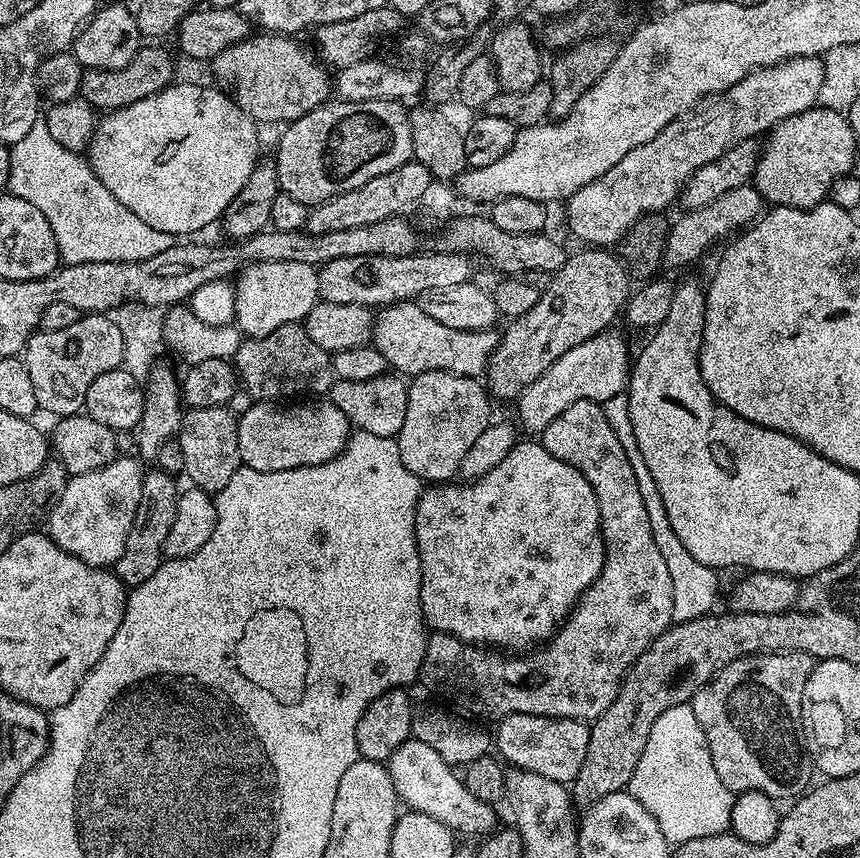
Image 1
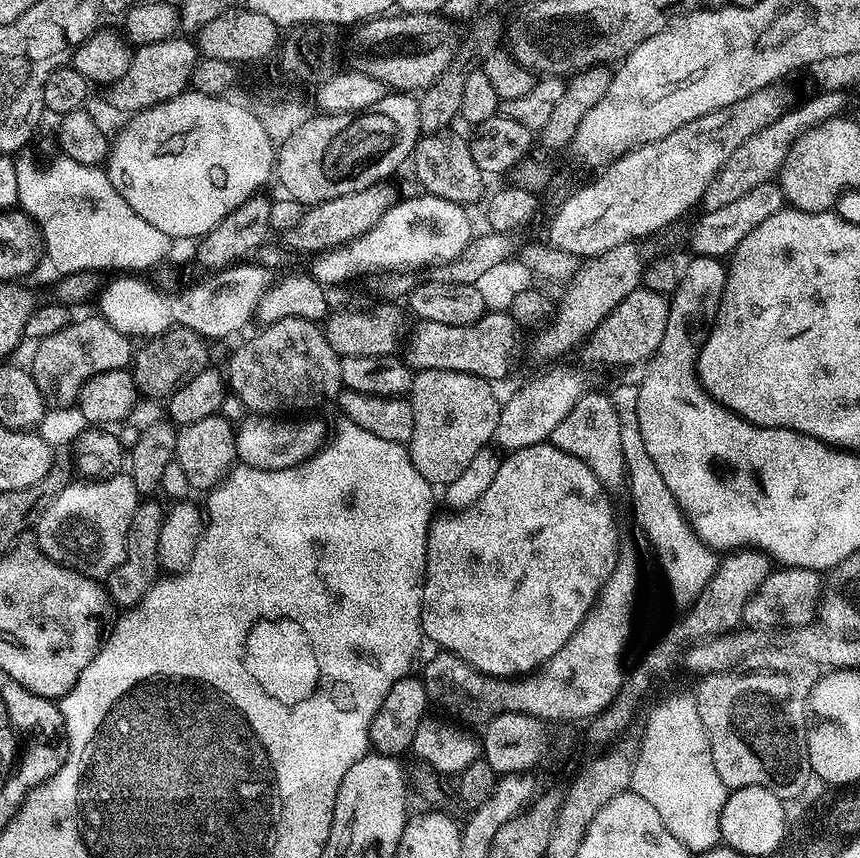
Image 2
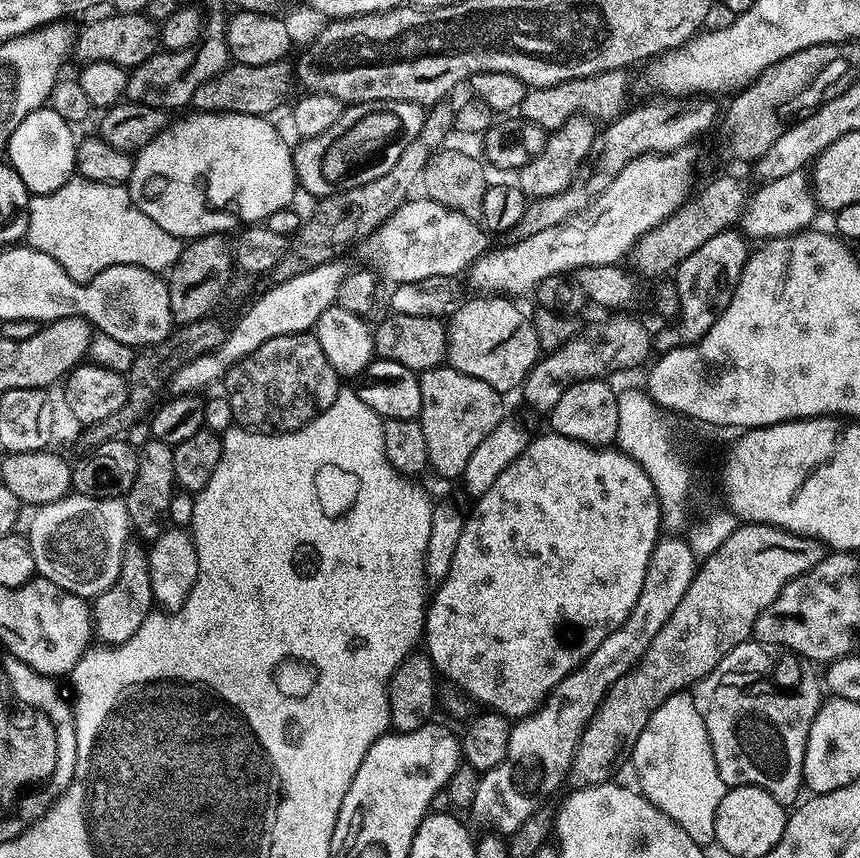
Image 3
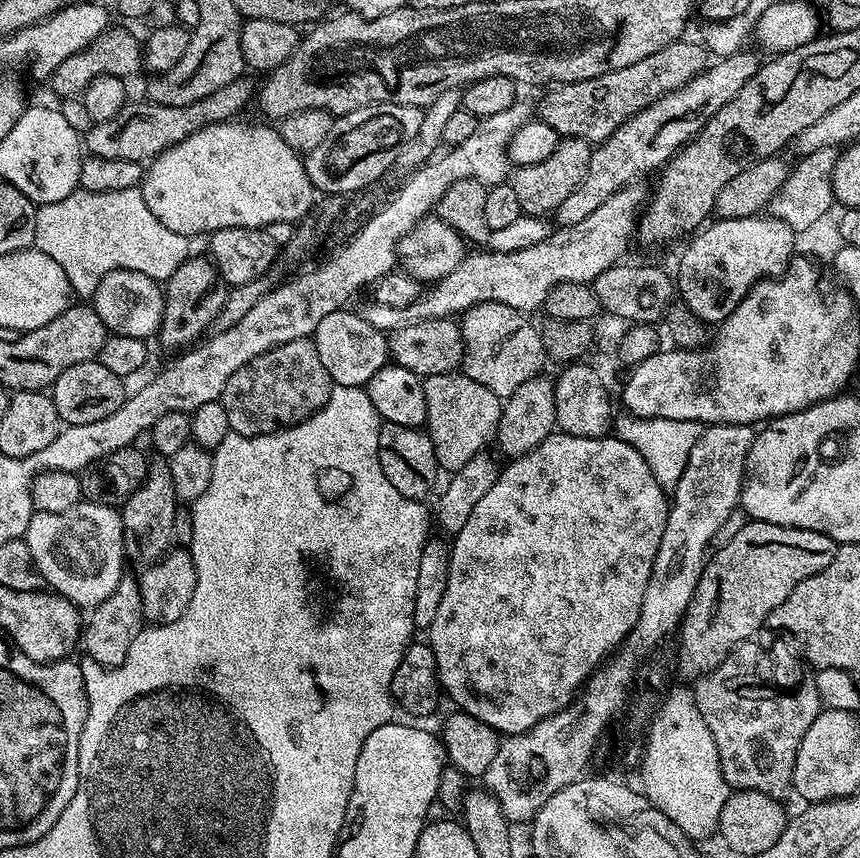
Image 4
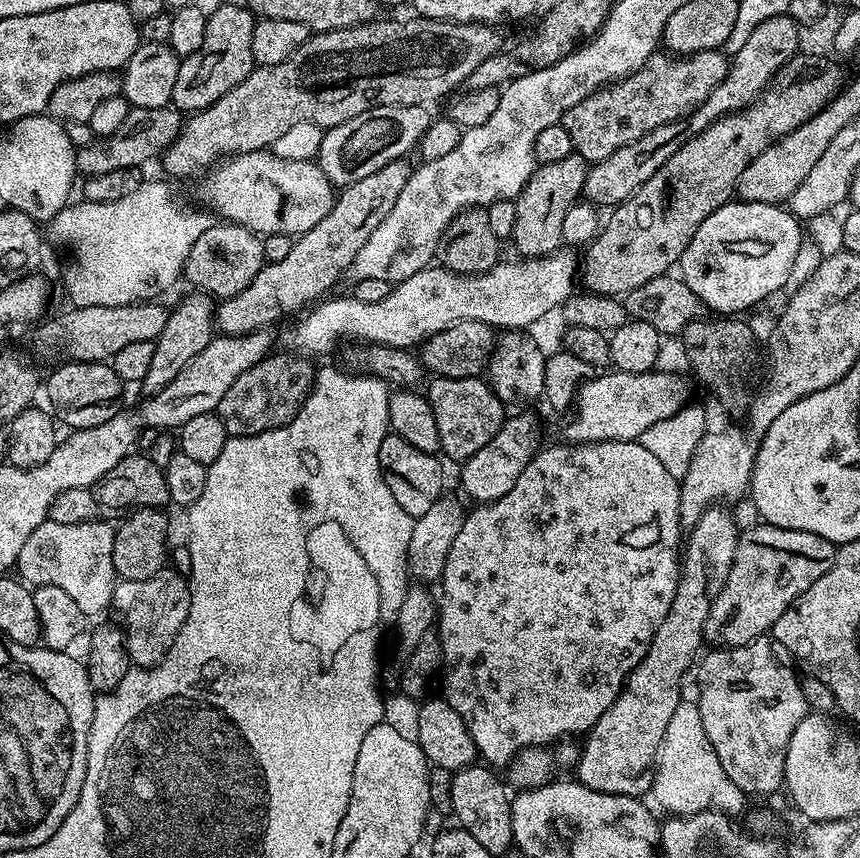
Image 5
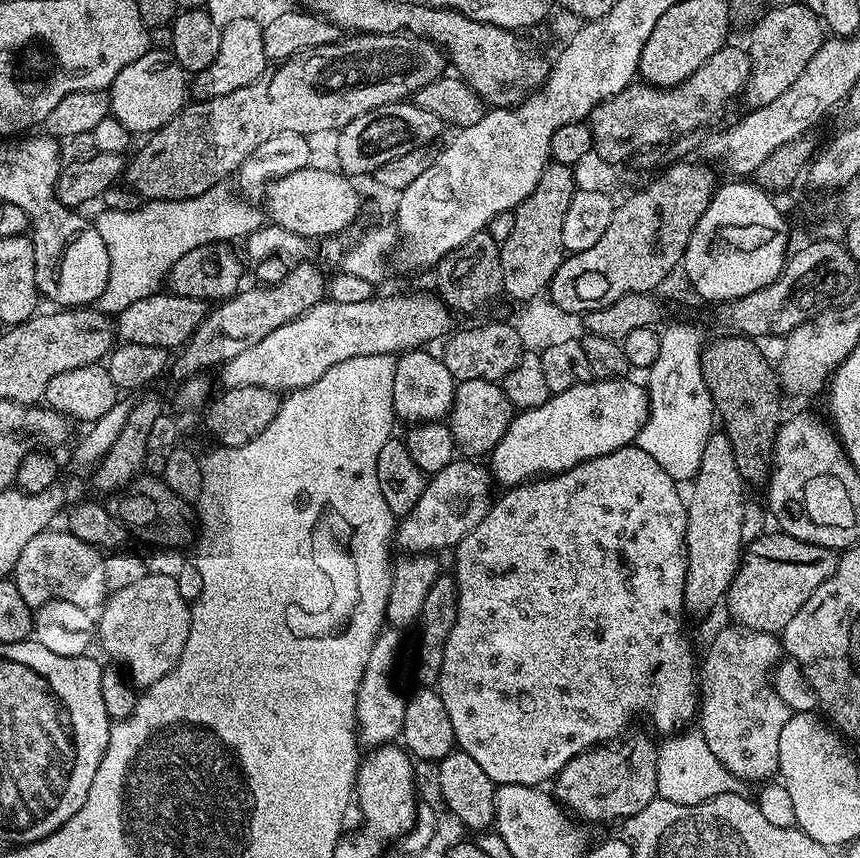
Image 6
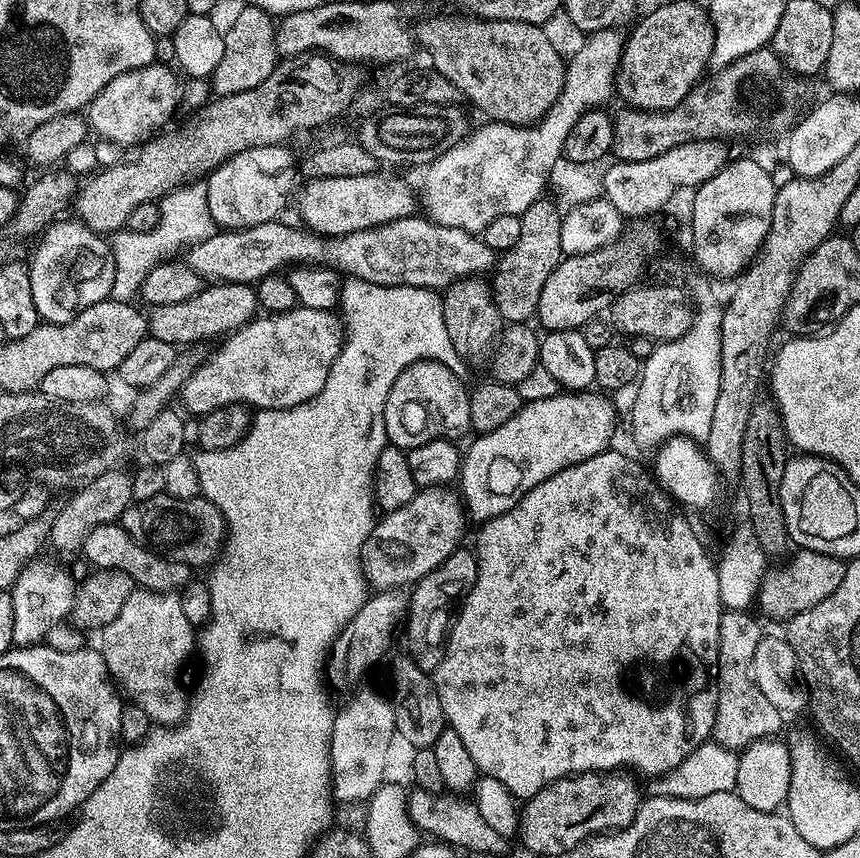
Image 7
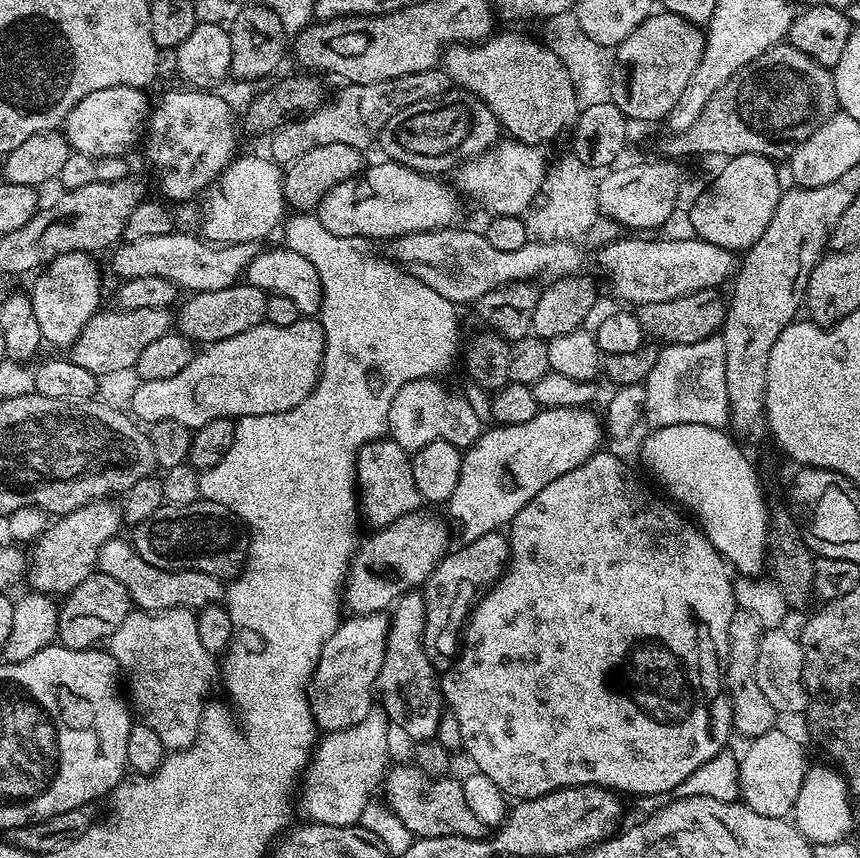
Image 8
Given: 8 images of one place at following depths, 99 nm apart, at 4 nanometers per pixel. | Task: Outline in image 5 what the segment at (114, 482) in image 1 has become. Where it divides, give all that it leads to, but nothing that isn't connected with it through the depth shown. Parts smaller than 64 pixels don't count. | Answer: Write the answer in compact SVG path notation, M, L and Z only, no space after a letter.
M97 518L86 522L54 522L44 520L18 554L14 565L19 579L28 586L38 586L66 591L74 598L85 617L96 616L112 603L112 595L118 583L114 570L114 528Z

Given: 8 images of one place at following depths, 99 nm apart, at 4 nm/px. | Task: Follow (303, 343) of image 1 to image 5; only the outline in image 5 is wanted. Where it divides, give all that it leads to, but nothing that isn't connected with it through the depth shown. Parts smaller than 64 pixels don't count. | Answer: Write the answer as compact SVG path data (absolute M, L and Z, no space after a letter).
M270 354L234 380L219 403L217 415L229 437L250 437L289 424L315 384L316 368L309 359L296 354Z

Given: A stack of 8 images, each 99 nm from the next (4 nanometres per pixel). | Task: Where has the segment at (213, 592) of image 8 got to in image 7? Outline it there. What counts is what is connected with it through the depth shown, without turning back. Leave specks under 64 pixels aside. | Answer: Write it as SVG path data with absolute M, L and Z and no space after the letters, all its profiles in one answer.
M119 522L94 526L94 530L90 530L90 534L86 534L82 545L83 552L85 558L92 563L93 569L122 570L126 574L130 574L130 578L139 587L148 588L152 592L176 592L183 589L194 576L193 569L188 565L159 556L151 548L139 544Z

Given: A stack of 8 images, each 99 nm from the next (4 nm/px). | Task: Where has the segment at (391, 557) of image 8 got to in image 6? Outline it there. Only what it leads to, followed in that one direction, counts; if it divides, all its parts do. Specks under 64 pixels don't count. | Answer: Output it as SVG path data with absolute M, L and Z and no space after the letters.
M472 458L451 460L445 468L431 473L430 479L418 498L418 506L408 512L394 532L394 544L408 554L440 554L443 548L455 549L456 545L486 518L494 503L494 481L492 473Z

